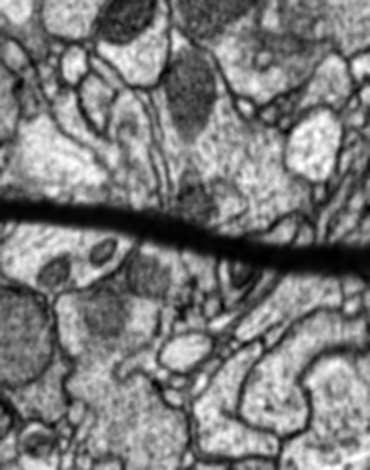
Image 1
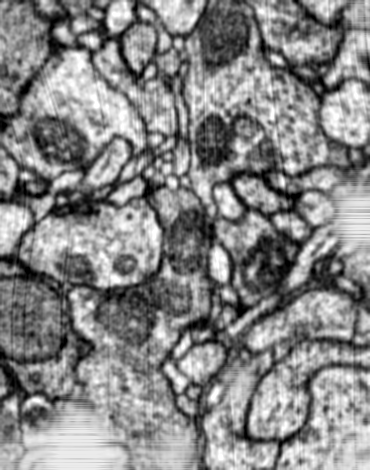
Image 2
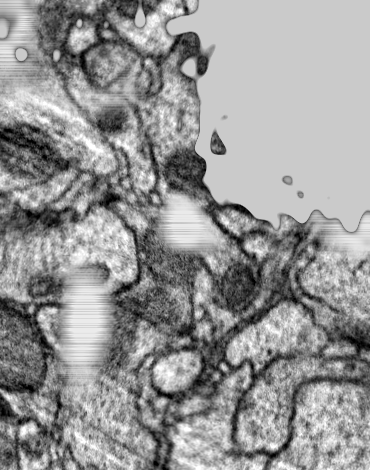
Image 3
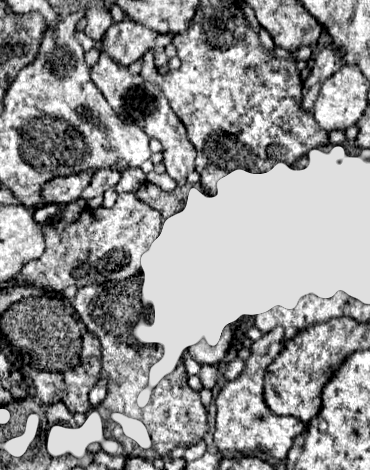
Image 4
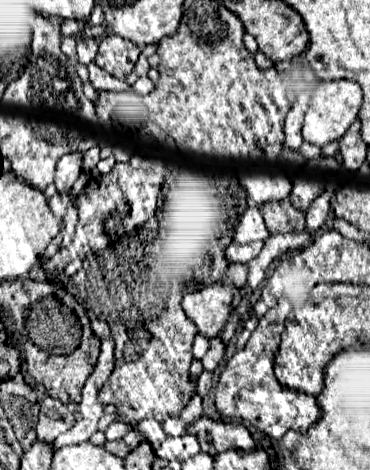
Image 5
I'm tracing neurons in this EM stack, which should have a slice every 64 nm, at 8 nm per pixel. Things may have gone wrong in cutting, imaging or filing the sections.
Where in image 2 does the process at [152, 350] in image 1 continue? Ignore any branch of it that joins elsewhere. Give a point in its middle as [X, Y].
[180, 382]

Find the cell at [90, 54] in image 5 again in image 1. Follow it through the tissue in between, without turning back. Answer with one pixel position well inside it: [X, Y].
[75, 65]

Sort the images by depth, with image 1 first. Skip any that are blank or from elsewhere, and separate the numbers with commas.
1, 2, 3, 4, 5

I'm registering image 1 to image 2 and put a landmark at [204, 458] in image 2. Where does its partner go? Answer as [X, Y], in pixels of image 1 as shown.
[197, 443]

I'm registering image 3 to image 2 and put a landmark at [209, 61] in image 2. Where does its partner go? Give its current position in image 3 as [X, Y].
[186, 84]

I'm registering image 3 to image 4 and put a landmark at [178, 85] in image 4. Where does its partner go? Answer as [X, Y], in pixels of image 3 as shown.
[154, 105]

